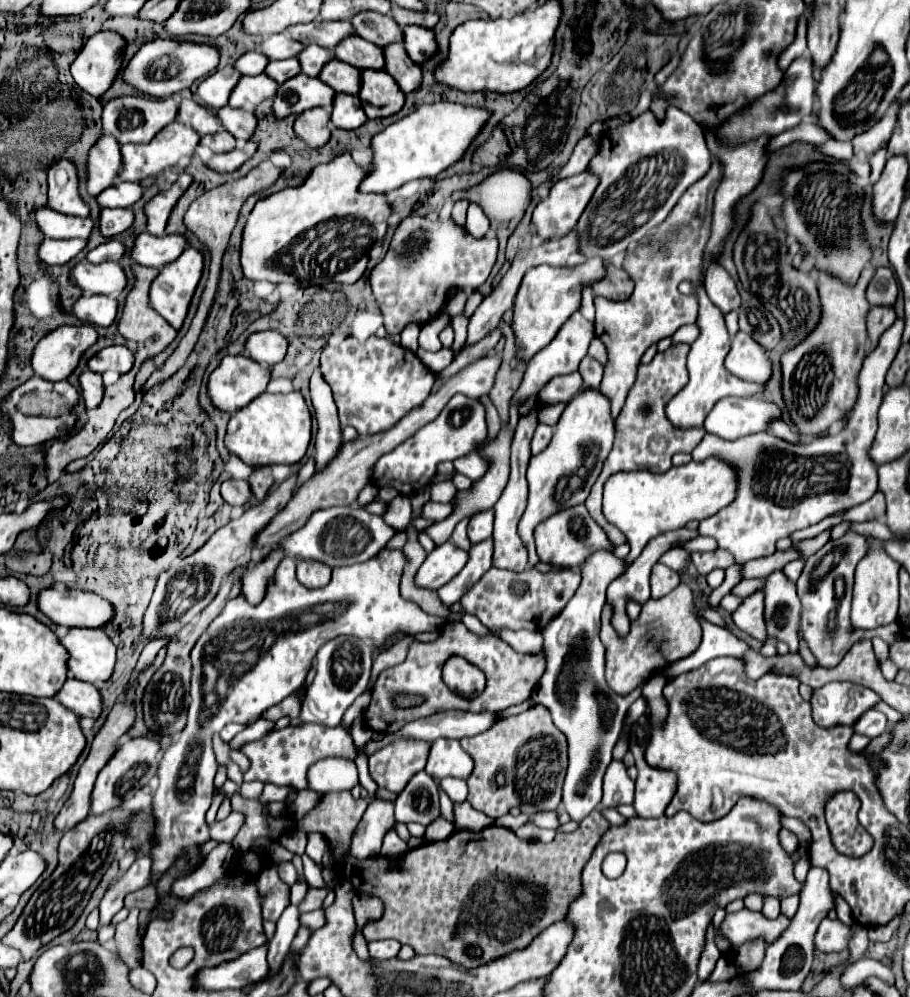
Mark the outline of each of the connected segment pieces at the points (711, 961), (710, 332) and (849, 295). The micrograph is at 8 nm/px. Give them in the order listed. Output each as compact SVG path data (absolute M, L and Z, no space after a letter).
M710 923L706 935L708 935L708 937L706 937L708 941L706 941L704 949L702 949L700 963L698 963L698 977L700 977L700 981L706 981L706 979L710 977L710 973L712 973L712 969L714 969L718 957L720 957L720 951L718 951L718 947L716 947L716 943L714 943L714 925L712 925L712 923Z
M688 281L680 283L680 293L696 293L700 299L700 311L698 311L698 327L700 327L700 337L692 343L692 349L688 353L688 373L690 373L690 381L688 385L676 393L670 403L666 405L666 415L672 421L672 425L676 425L678 429L692 429L692 427L702 427L706 415L710 413L710 409L714 407L714 403L726 395L734 395L734 397L752 397L754 393L762 391L762 385L758 383L746 383L740 381L738 377L734 377L732 373L728 373L724 369L724 357L730 349L730 335L728 329L724 325L724 315L720 313L720 309L716 309L716 305L712 305L712 301L708 299L704 287L694 289Z
M864 269L858 283L854 287L842 283L840 279L832 279L828 273L820 273L818 289L820 289L820 299L822 299L822 309L826 311L824 321L816 327L816 333L804 341L804 345L796 345L796 349L790 349L782 355L780 367L782 367L782 399L786 403L790 421L794 425L794 431L800 437L814 437L826 429L830 429L834 423L844 421L852 407L856 405L858 399L858 373L862 369L862 361L866 357L866 313L870 309L866 301L866 287L872 279L874 271Z

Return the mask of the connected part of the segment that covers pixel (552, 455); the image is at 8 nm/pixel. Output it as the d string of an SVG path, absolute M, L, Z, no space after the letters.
M584 385L566 405L562 417L554 427L554 437L550 445L534 455L528 463L528 505L518 523L518 535L528 549L530 565L538 563L536 547L534 547L534 529L546 521L548 517L576 507L586 501L594 481L600 475L602 463L608 457L614 443L614 419L610 411L610 401L596 387Z

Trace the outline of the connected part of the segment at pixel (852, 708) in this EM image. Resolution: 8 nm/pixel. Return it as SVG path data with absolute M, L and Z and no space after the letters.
M832 681L814 691L812 707L814 721L822 727L852 725L864 711L868 711L880 697L876 691L850 681Z

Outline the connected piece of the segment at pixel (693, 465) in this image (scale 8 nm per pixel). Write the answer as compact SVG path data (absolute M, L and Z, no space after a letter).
M708 459L704 463L690 461L682 467L672 467L666 473L648 473L648 471L630 471L614 473L604 483L604 503L602 513L608 523L618 527L628 543L630 555L626 557L628 565L642 553L646 543L662 533L678 531L686 527L688 521L702 521L722 507L734 501L736 493L736 475L730 465L720 459Z

